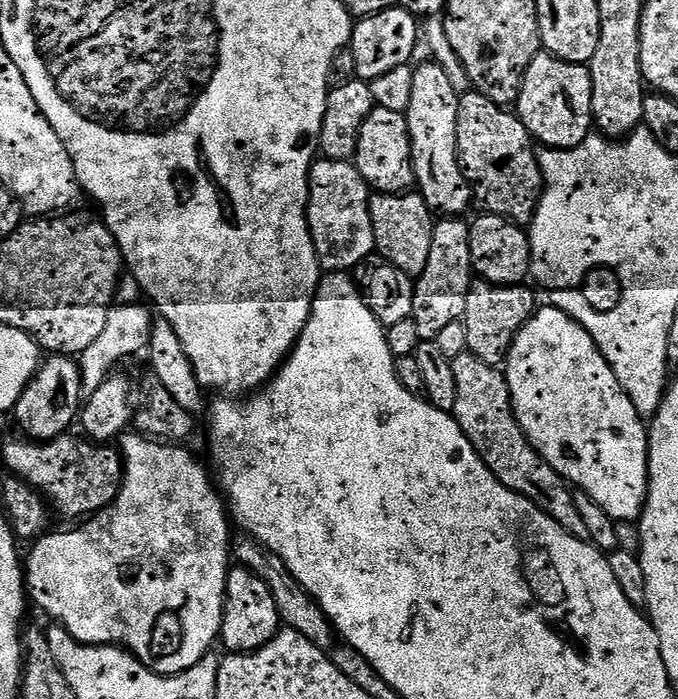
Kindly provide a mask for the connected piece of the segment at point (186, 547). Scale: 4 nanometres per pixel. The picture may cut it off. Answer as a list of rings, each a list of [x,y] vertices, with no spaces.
[[[140,434],[125,435],[119,441],[118,448],[124,461],[124,484],[116,503],[103,512],[97,512],[87,522],[81,523],[73,532],[49,531],[31,545],[32,553],[26,556],[26,592],[48,616],[53,616],[65,629],[67,635],[83,644],[110,644],[119,646],[136,656],[150,670],[160,676],[177,676],[193,668],[203,656],[213,651],[212,643],[217,643],[220,627],[224,621],[224,591],[228,585],[230,571],[230,540],[228,544],[228,516],[224,513],[224,504],[208,477],[208,472],[187,452],[187,447],[172,442],[149,440]]]

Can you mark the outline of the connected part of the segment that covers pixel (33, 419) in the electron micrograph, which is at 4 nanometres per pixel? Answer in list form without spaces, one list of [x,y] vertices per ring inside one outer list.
[[[49,355],[18,398],[14,409],[16,424],[27,439],[41,442],[56,440],[71,429],[68,427],[72,423],[77,423],[85,400],[79,363],[71,356]]]

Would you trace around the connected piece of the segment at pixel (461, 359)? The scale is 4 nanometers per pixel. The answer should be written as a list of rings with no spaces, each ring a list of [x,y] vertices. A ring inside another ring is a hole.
[[[466,351],[450,360],[457,384],[457,404],[454,411],[460,429],[470,438],[486,466],[510,490],[534,502],[550,518],[554,518],[574,538],[591,541],[590,530],[578,514],[576,492],[534,450],[512,408],[512,395],[507,375],[497,365],[487,364]]]

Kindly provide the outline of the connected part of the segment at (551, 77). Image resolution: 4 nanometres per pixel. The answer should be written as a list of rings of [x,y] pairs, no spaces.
[[[543,50],[537,52],[530,66],[524,70],[524,82],[520,85],[520,96],[515,102],[514,111],[532,135],[533,141],[539,142],[544,148],[573,148],[583,144],[584,139],[594,132],[591,67],[559,60]]]

